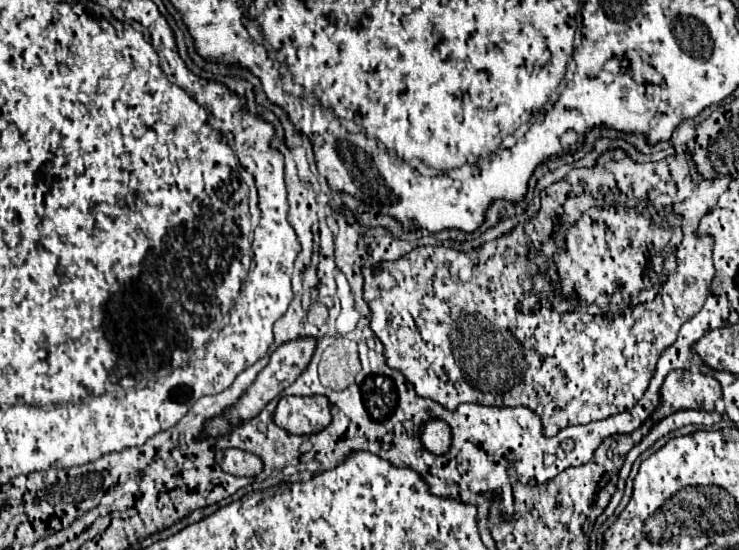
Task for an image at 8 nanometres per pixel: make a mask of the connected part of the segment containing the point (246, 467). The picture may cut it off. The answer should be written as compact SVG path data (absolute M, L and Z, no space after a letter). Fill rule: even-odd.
M222 449L216 451L216 463L230 475L254 477L262 471L262 461L244 449Z

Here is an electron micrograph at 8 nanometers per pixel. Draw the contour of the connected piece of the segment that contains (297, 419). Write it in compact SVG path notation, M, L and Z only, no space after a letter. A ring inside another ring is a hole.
M324 395L280 397L274 423L294 435L322 431L330 423L330 405Z

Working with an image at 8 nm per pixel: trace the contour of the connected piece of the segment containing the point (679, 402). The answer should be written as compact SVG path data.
M698 369L668 373L660 387L660 405L636 431L632 431L632 433L636 433L636 443L662 417L666 417L674 411L680 411L680 409L712 411L718 397L720 397L718 381L702 375Z

